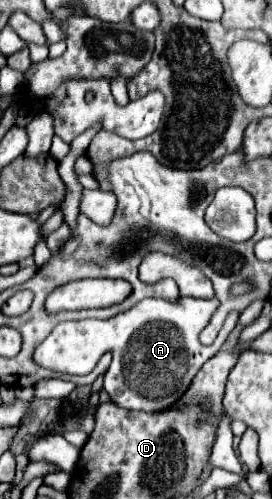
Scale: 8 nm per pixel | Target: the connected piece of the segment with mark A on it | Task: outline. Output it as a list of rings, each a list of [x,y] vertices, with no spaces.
[[[145,298],[131,310],[109,320],[79,320],[61,322],[35,350],[35,362],[43,368],[65,374],[89,374],[97,360],[111,350],[113,362],[105,374],[103,388],[111,402],[127,410],[165,412],[189,388],[201,366],[213,358],[237,320],[225,320],[217,336],[217,344],[203,346],[199,342],[201,330],[209,324],[219,308],[217,298],[179,298],[177,304],[159,298]]]

